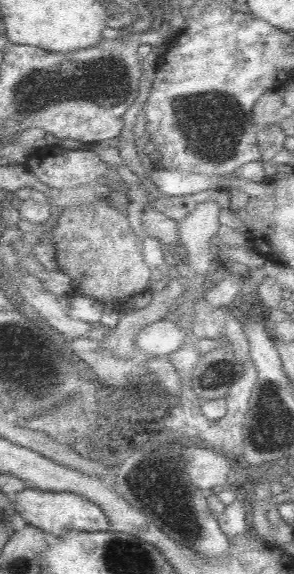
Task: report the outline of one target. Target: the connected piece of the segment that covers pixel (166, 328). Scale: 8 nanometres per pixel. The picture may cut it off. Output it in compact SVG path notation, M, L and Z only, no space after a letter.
M160 319L154 325L148 325L138 331L136 347L144 355L168 355L172 351L178 351L180 345L186 343L186 333L174 319Z

